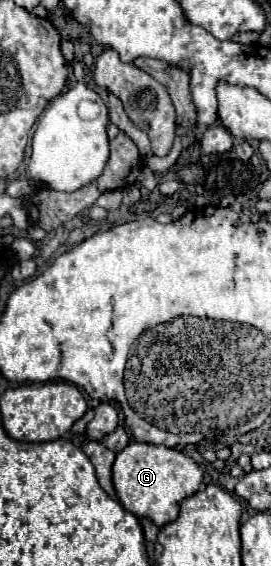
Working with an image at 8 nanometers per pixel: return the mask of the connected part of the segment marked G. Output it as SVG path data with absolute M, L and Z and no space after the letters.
M129 442L113 462L113 486L121 504L137 518L151 518L157 526L165 526L177 518L181 500L197 492L201 480L203 472L189 456L165 446Z

